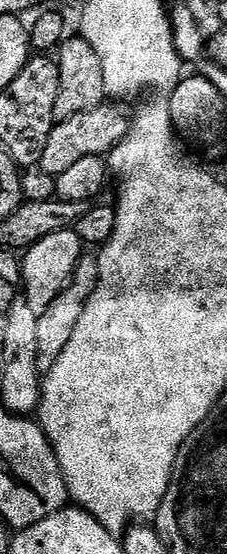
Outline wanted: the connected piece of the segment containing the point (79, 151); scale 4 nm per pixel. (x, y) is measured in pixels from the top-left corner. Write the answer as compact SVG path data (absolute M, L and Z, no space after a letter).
M106 100L87 112L79 112L79 116L71 116L67 120L57 122L47 140L47 148L43 148L39 169L56 176L67 172L67 168L72 168L76 162L87 156L108 155L129 131L131 110L125 106L128 105L117 100Z

